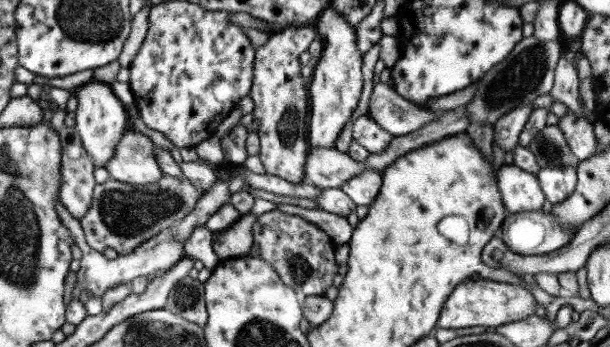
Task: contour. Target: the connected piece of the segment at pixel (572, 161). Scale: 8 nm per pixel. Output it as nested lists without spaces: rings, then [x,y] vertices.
[[[546,125],[532,136],[527,149],[536,157],[539,168],[576,167],[578,160],[564,140],[558,125]]]

